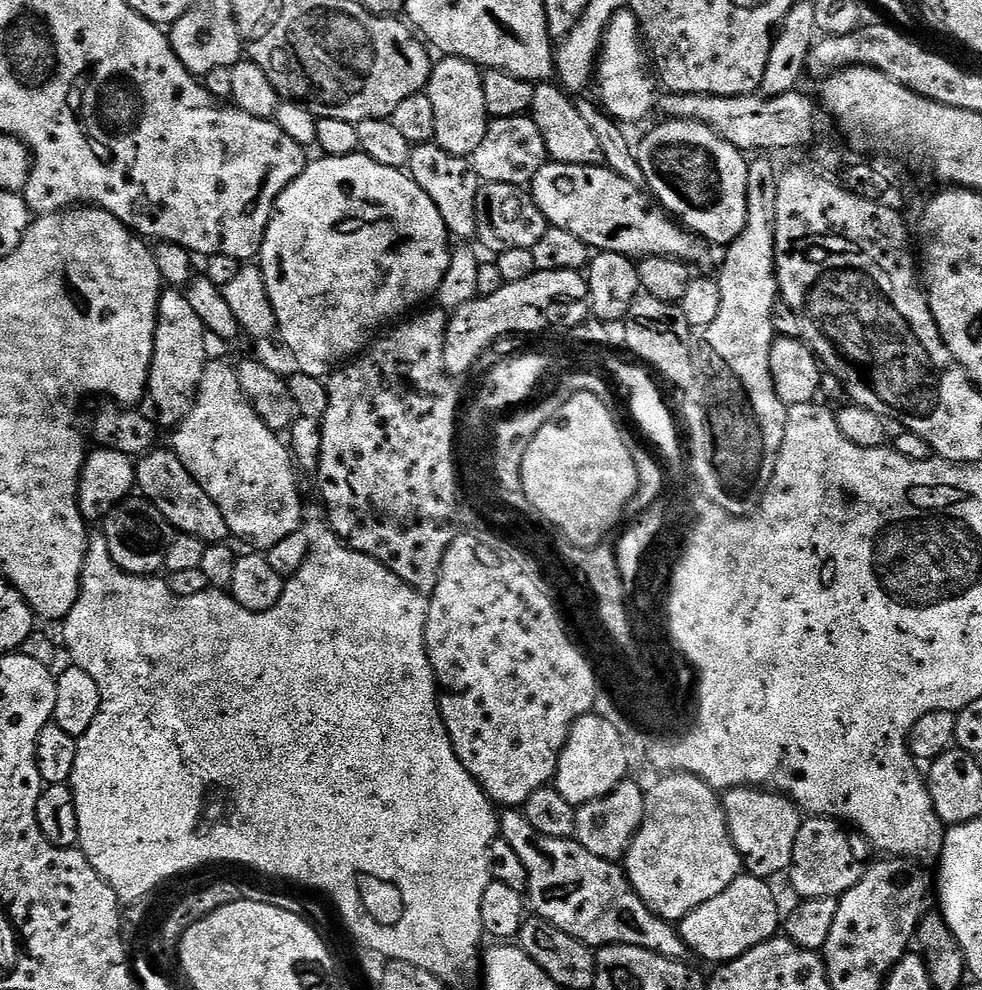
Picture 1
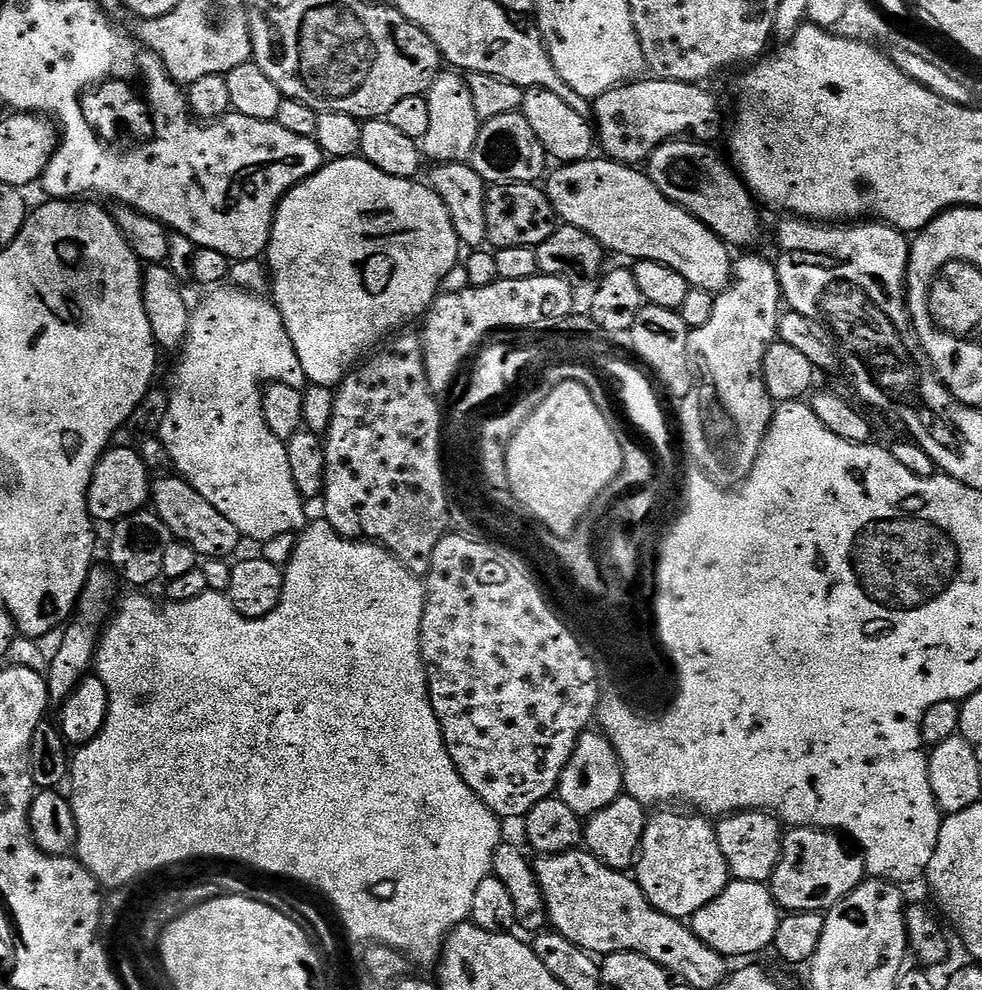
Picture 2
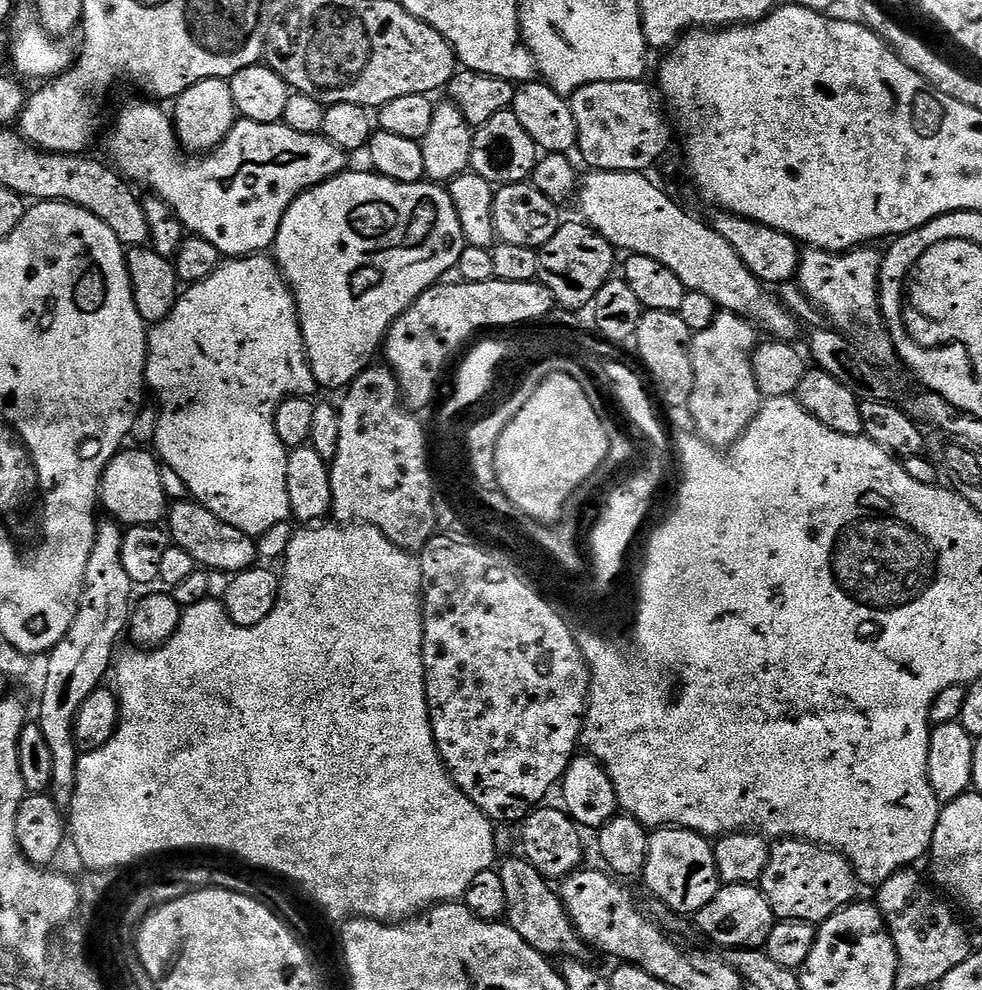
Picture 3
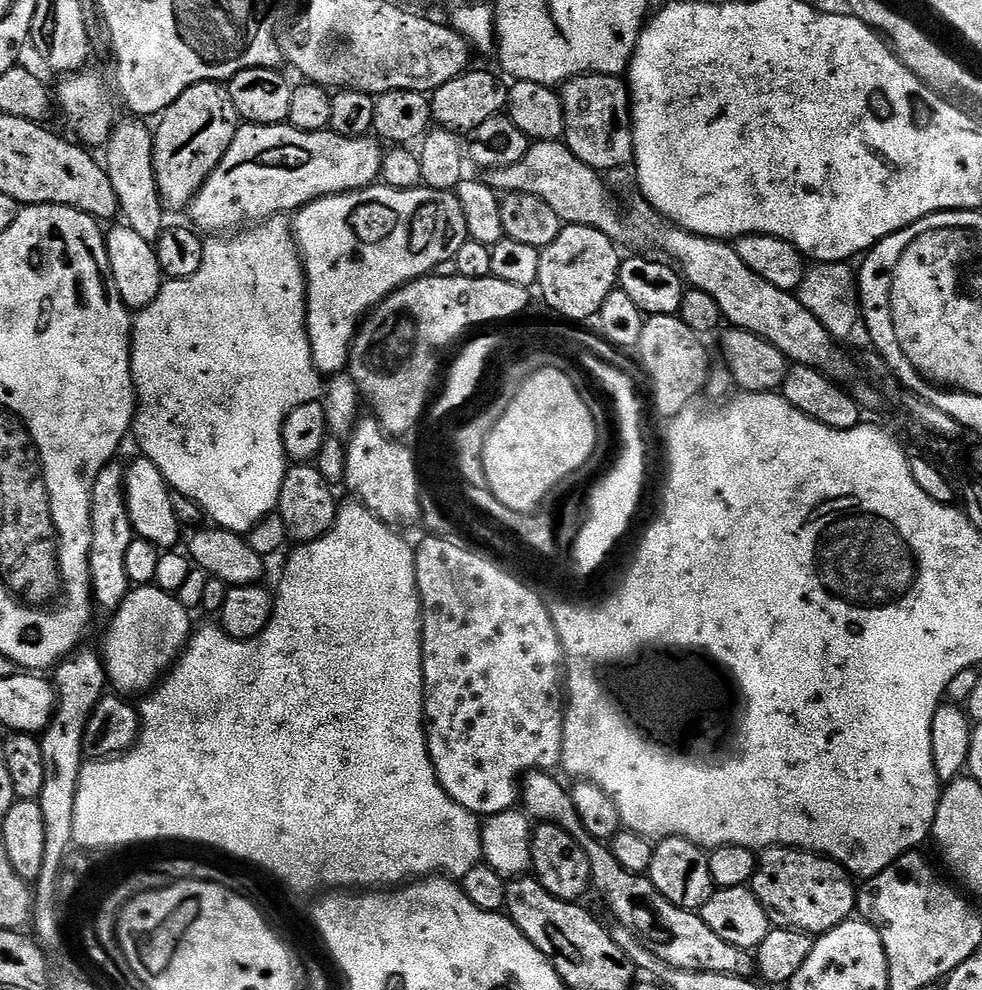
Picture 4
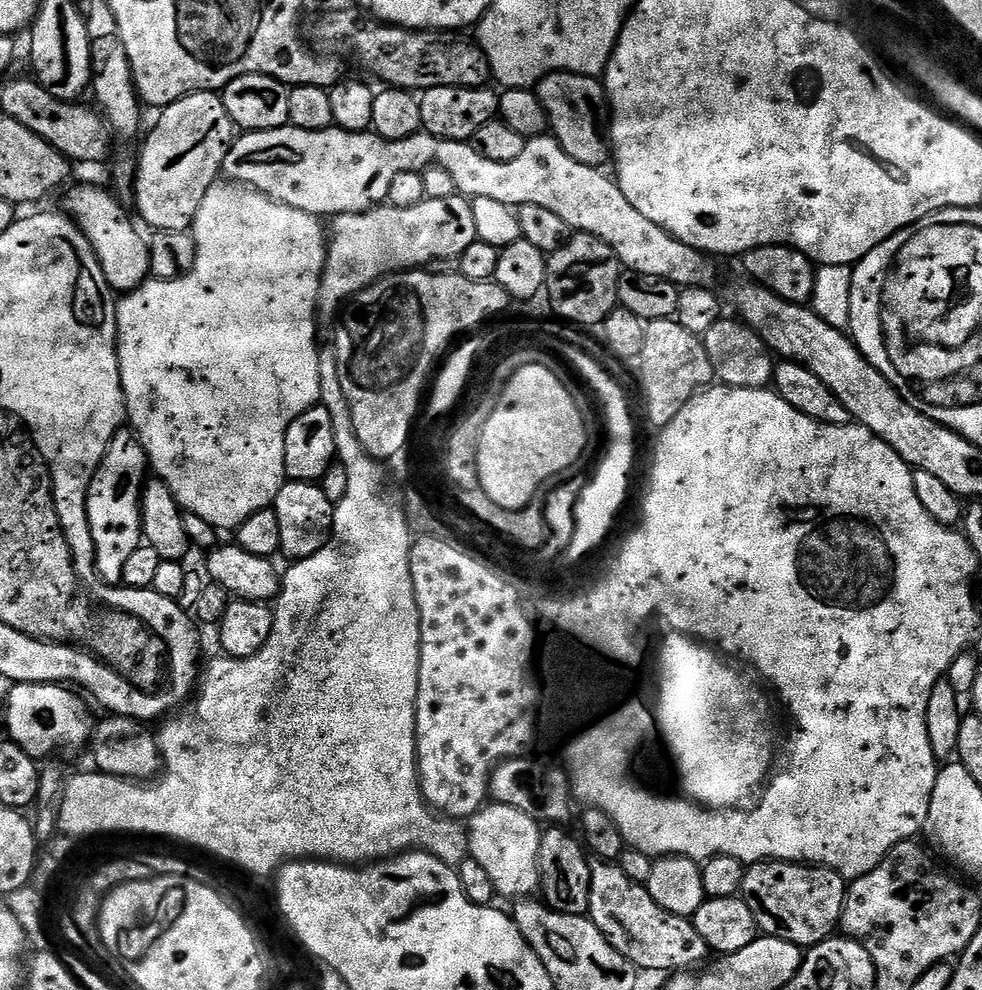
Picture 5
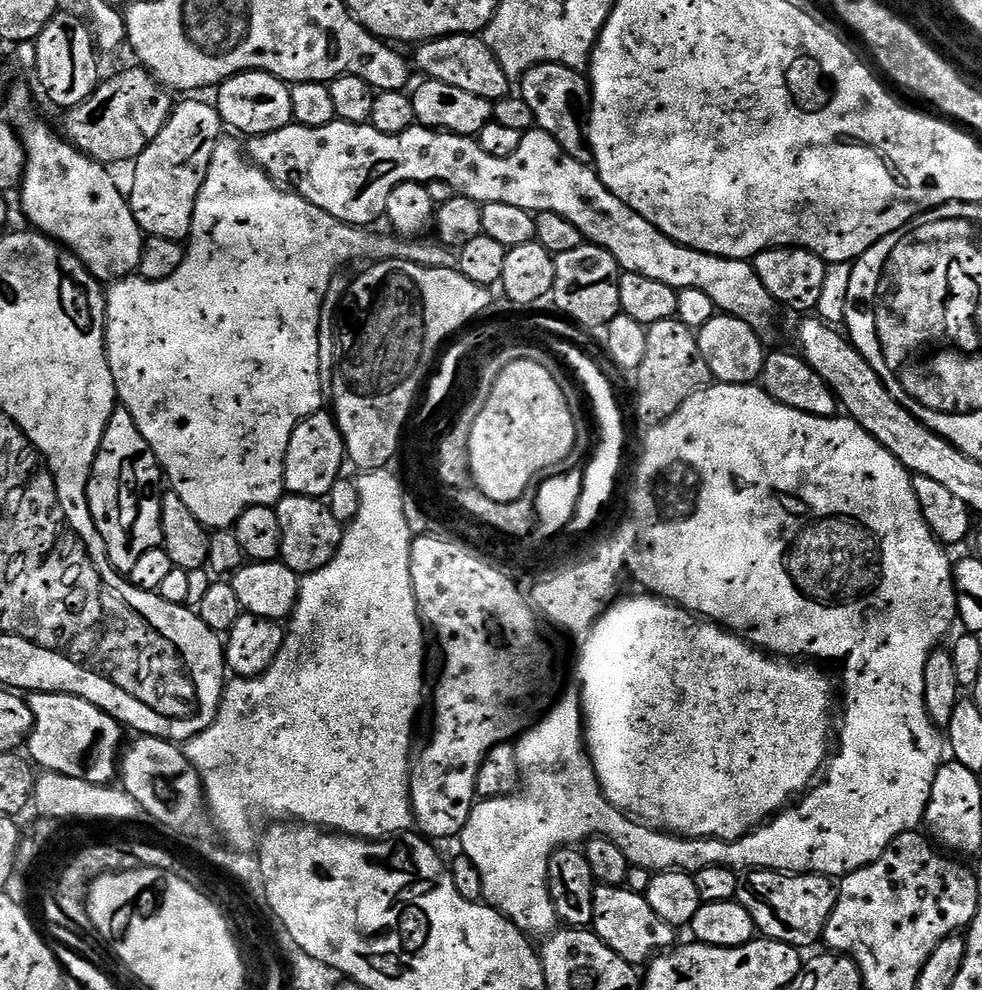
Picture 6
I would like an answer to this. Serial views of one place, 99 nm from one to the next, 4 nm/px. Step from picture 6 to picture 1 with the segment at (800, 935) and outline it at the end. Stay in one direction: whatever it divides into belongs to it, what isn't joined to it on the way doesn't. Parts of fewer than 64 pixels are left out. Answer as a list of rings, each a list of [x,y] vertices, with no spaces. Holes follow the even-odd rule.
[[[808,816],[801,823],[798,838],[794,838],[792,861],[786,873],[786,879],[792,883],[797,897],[805,900],[827,896],[839,898],[860,881],[866,864],[865,861],[860,861],[851,834],[853,835],[847,823],[830,816]]]

